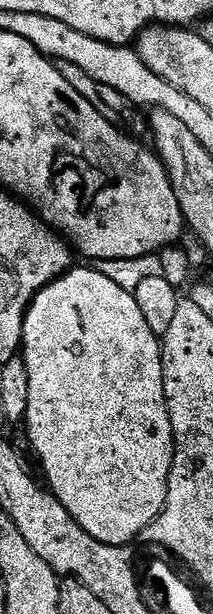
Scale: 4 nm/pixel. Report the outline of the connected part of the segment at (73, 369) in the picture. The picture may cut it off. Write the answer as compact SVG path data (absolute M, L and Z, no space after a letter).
M71 268L61 274L55 282L50 282L32 300L26 310L20 357L28 368L28 412L24 419L24 427L30 433L30 446L46 473L45 481L49 489L68 508L72 520L88 532L96 540L109 546L130 546L133 538L141 539L146 530L157 518L168 500L168 480L174 459L174 433L172 420L166 403L164 392L164 372L162 371L162 343L156 332L148 326L133 293L120 288L95 268L77 270Z

